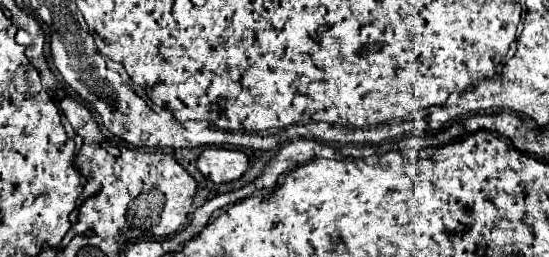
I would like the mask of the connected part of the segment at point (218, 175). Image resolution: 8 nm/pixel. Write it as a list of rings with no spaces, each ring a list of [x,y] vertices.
[[[210,147],[202,151],[196,167],[206,179],[214,183],[230,183],[244,175],[244,171],[248,169],[248,157],[238,149]]]

